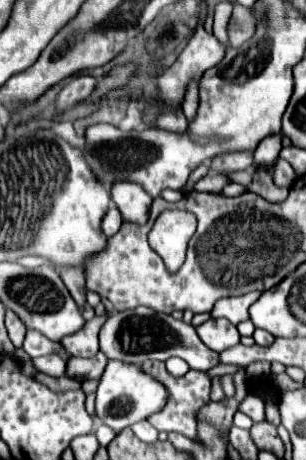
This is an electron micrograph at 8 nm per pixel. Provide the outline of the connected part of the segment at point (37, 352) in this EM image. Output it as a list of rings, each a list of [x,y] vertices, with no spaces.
[[[27,330],[25,342],[23,342],[23,350],[25,350],[31,358],[39,358],[39,356],[47,356],[47,354],[51,354],[51,352],[57,352],[57,354],[61,354],[63,360],[69,360],[69,356],[63,352],[61,344],[51,342],[51,340],[47,340],[43,334],[31,332],[31,330]]]

